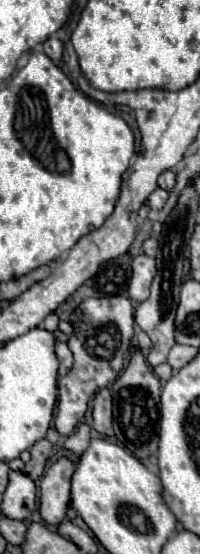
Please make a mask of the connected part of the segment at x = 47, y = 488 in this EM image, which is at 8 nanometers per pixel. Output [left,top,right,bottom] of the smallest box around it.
[39,456,75,524]

